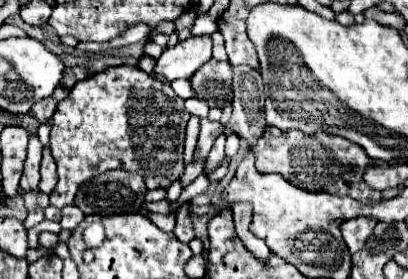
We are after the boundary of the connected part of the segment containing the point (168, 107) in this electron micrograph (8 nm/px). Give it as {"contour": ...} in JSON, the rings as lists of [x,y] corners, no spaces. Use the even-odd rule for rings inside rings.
{"contour":[[[119,65],[105,69],[103,73],[93,75],[87,81],[79,81],[67,95],[67,99],[59,101],[57,111],[53,115],[51,125],[51,153],[57,163],[59,183],[51,193],[53,207],[71,205],[79,185],[99,173],[125,169],[139,171],[145,177],[147,189],[169,189],[173,181],[177,181],[185,171],[185,127],[189,121],[189,113],[183,107],[183,99],[175,95],[169,85],[149,77],[139,67]]]}

